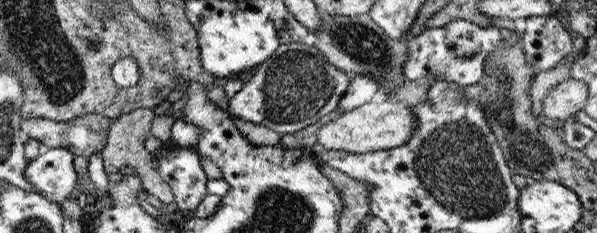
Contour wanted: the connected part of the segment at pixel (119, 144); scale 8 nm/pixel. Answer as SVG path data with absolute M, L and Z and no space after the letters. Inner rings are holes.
M139 108L133 110L128 114L117 118L111 124L109 128L108 139L105 148L102 150L102 159L104 164L104 171L107 174L120 172L123 166L133 166L137 169L143 189L149 193L149 195L155 196L161 201L164 206L173 206L175 196L169 187L159 176L159 173L153 169L153 154L147 152L144 147L145 140L151 136L150 129L152 122L156 114L153 109Z

